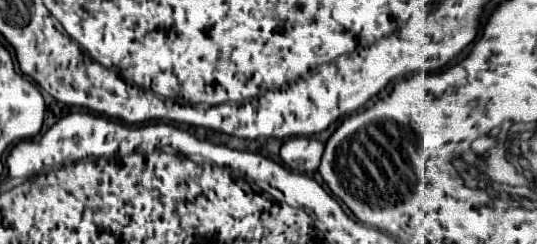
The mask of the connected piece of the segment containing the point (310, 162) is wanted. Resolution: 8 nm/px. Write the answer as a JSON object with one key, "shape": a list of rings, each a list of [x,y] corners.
{"shape":[[[290,137],[280,147],[280,157],[290,169],[310,175],[318,169],[322,151],[324,145],[312,137]]]}

